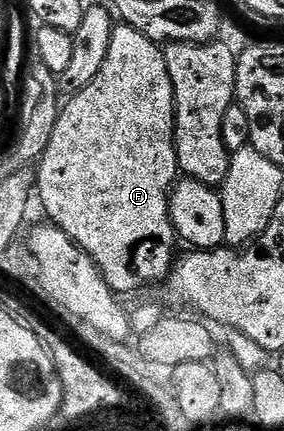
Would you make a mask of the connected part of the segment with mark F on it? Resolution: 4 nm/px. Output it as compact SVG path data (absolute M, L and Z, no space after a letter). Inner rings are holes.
M122 23L116 24L113 39L109 39L109 56L105 58L101 71L97 71L97 79L93 79L93 83L89 83L89 87L74 94L68 101L71 102L68 105L66 102L60 108L57 127L53 127L53 139L49 139L49 147L37 162L37 170L39 169L37 201L43 204L43 209L47 212L46 220L61 231L65 231L65 235L69 235L69 239L77 242L91 256L93 263L101 271L105 283L116 295L138 294L147 289L146 285L151 285L154 281L162 282L171 272L171 267L177 260L177 252L175 253L177 238L171 222L171 202L169 200L169 194L175 188L177 178L180 176L175 150L175 92L173 91L173 79L169 79L169 67L163 58L163 49L156 42L141 35L141 31L133 31L133 27Z

